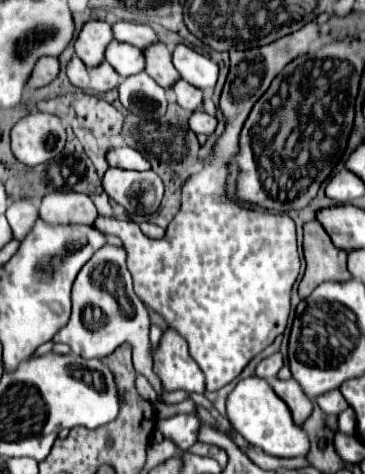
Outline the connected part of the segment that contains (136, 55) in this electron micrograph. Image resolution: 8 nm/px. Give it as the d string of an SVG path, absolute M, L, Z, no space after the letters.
M113 41L109 45L109 49L105 51L105 59L107 59L107 63L113 65L113 69L117 69L117 73L121 77L131 77L145 69L143 51L135 49L133 45L119 43L119 41Z

